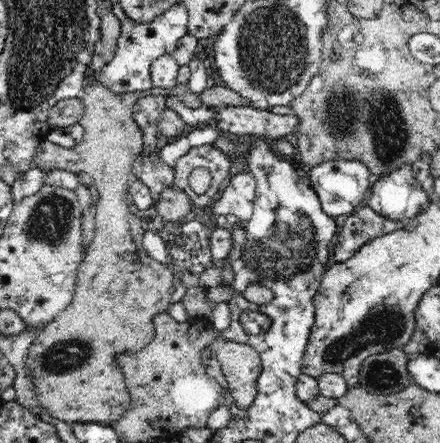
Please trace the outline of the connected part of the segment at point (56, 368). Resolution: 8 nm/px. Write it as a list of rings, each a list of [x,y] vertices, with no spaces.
[[[95,62],[87,69],[87,87],[84,88],[82,98],[85,112],[79,119],[79,124],[85,129],[83,140],[74,147],[68,147],[56,145],[46,139],[40,144],[34,157],[36,167],[45,172],[62,169],[75,174],[81,171],[89,173],[100,196],[95,213],[95,238],[87,246],[79,265],[73,301],[52,322],[38,331],[25,361],[33,375],[39,405],[48,415],[69,424],[91,422],[111,425],[121,419],[122,414],[129,409],[129,393],[116,356],[142,350],[154,339],[154,319],[160,313],[168,311],[175,292],[173,271],[170,266],[148,255],[142,243],[147,230],[141,228],[140,217],[130,210],[133,206],[129,194],[129,187],[134,179],[132,167],[143,148],[143,130],[136,125],[133,116],[135,101],[146,96],[176,93],[174,96],[192,109],[203,106],[198,94],[192,93],[186,83],[178,83],[174,88],[168,89],[154,87],[125,94],[110,92],[104,85],[97,84],[93,77],[93,70],[100,67],[101,65]]]

